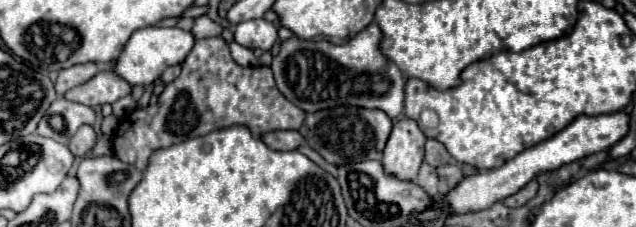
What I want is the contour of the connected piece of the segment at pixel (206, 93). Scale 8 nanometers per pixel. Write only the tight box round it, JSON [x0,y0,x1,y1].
[114,37,306,171]

